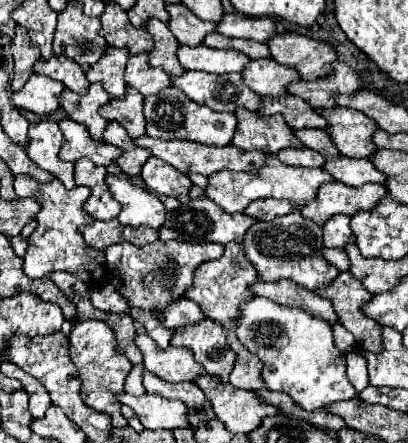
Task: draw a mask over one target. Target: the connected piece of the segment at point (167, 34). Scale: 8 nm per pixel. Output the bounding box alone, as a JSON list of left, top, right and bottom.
[147,19,185,77]

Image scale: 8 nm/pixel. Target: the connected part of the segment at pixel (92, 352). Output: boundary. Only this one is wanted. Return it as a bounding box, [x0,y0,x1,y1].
[69,321,131,427]

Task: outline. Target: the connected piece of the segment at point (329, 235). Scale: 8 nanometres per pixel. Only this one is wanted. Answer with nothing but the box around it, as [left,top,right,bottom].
[323,215,353,249]

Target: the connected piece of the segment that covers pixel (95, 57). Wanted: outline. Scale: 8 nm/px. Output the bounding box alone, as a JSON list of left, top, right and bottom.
[53,1,107,67]

